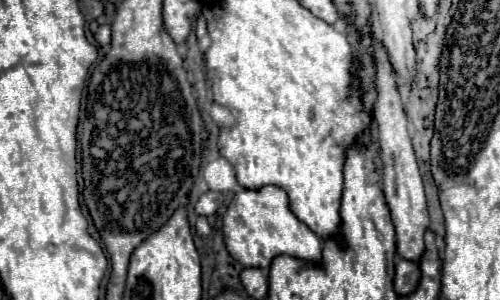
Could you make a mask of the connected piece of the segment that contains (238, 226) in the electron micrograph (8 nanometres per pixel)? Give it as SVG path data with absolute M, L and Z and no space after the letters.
M262 187L260 191L242 189L222 215L226 247L244 267L270 269L278 255L290 255L304 261L322 259L322 241L288 209L288 197L280 187Z

